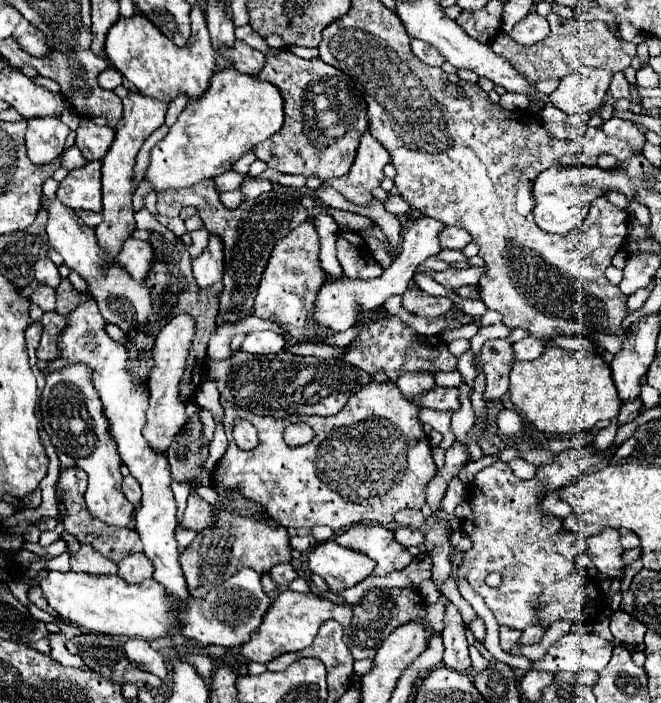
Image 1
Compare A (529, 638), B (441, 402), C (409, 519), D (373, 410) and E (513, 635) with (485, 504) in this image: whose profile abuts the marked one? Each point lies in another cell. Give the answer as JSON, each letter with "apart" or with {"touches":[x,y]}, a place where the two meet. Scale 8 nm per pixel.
{"A":{"touches":[533,622]},"B":"apart","C":"apart","D":"apart","E":{"touches":[511,627]}}

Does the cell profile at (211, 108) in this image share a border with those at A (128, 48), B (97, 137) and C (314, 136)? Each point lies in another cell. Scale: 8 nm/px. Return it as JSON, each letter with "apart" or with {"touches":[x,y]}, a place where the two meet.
{"A":{"touches":[206,89]},"B":"apart","C":{"touches":[283,107]}}

